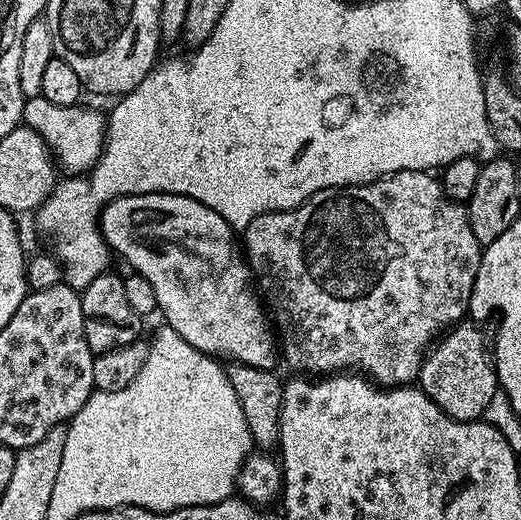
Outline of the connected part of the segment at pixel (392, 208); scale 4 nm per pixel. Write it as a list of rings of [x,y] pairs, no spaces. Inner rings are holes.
[[[428,171],[392,172],[369,184],[319,190],[297,208],[288,208],[286,212],[264,212],[243,229],[243,255],[271,313],[284,363],[286,360],[301,374],[345,374],[356,370],[381,386],[409,386],[420,377],[421,362],[430,345],[450,326],[456,326],[466,319],[483,251],[483,245],[477,241],[469,225],[468,211],[458,201],[450,200],[442,181],[433,176],[436,175]]]

